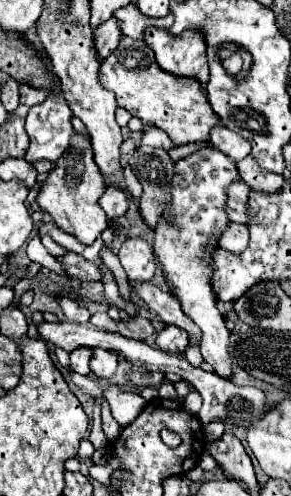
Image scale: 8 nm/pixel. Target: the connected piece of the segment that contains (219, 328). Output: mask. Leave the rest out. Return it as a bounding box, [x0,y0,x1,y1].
[153,147,239,377]

